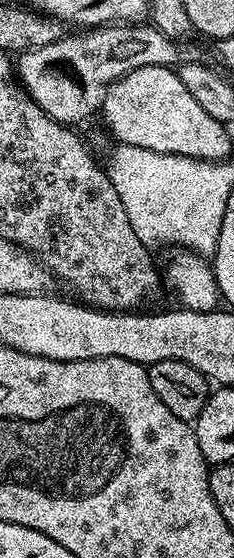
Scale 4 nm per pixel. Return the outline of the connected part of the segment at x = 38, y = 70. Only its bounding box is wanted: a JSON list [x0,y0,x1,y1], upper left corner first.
[17,24,176,127]

